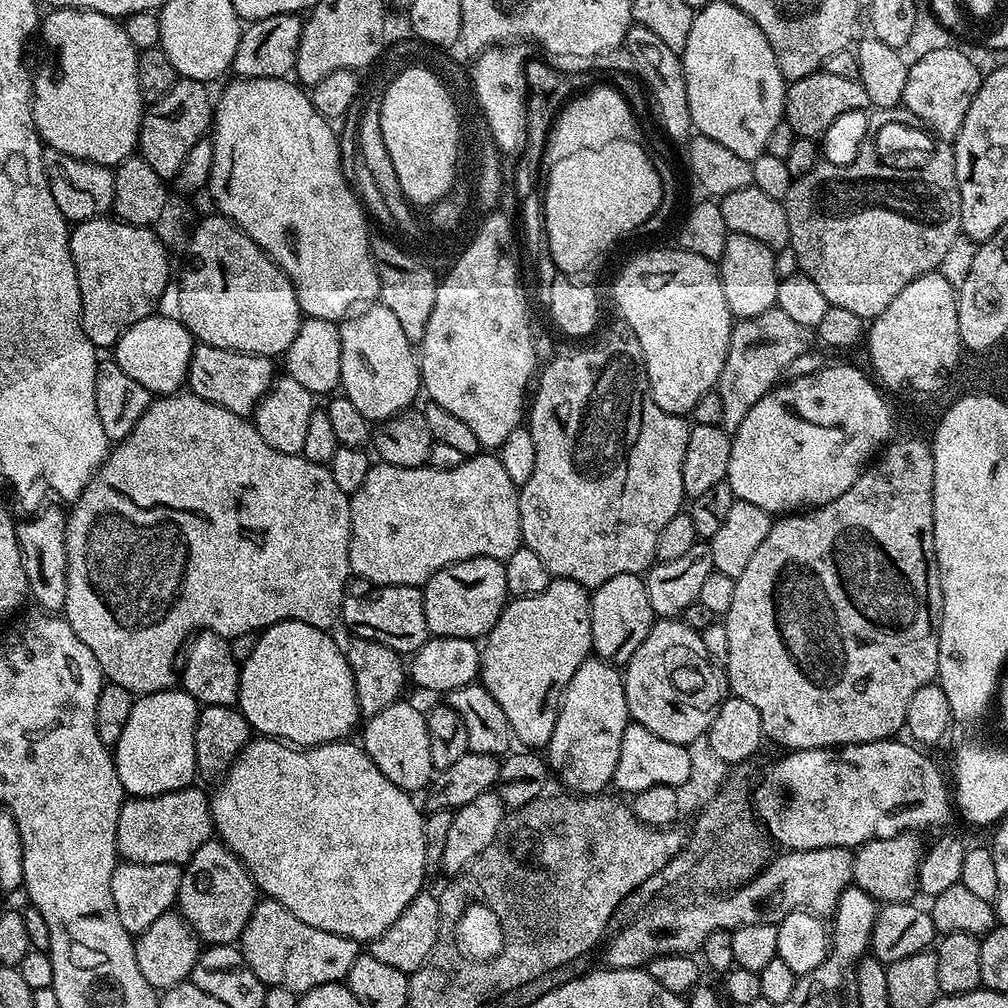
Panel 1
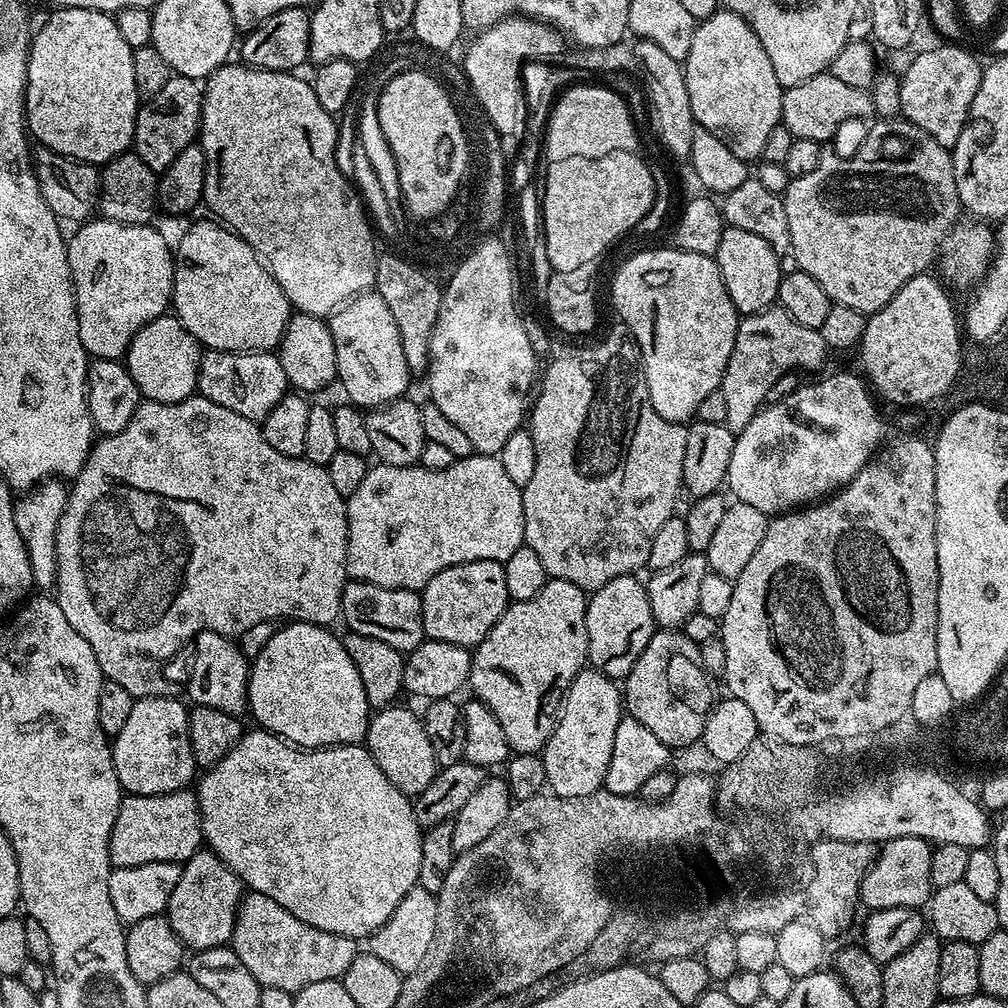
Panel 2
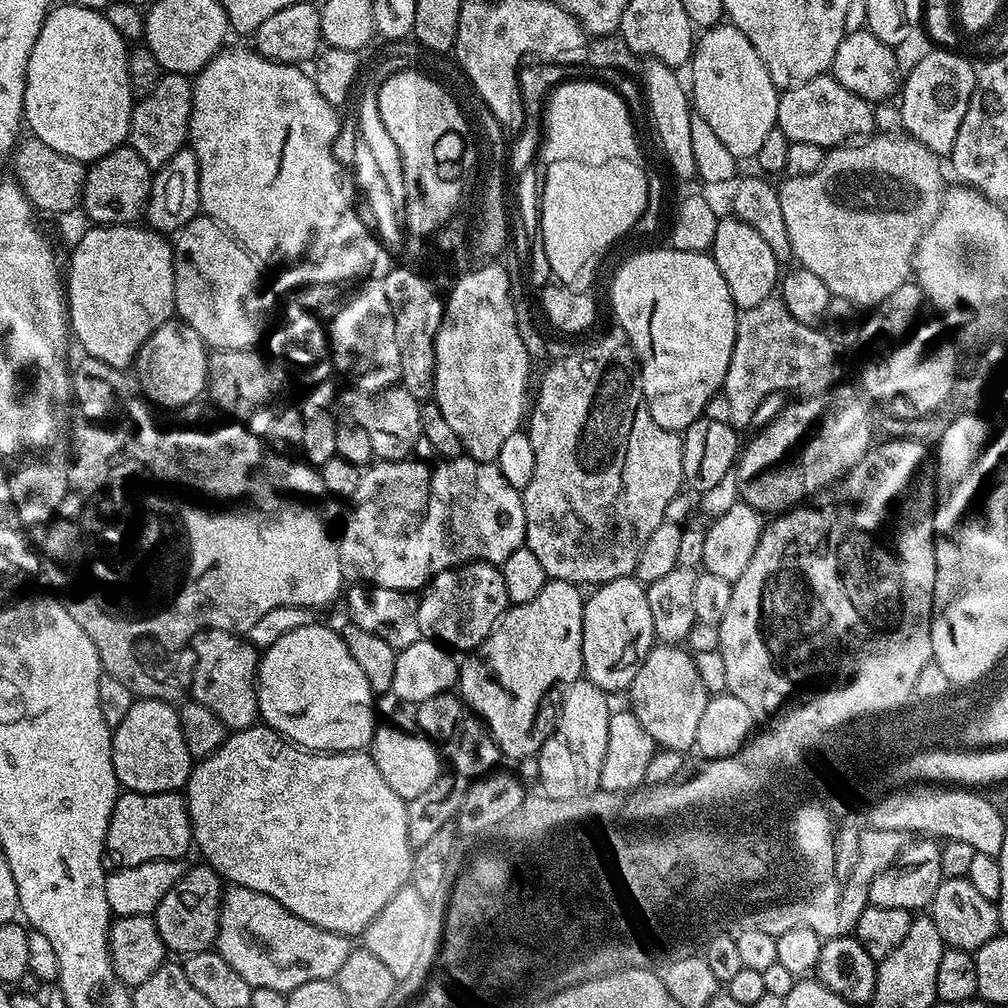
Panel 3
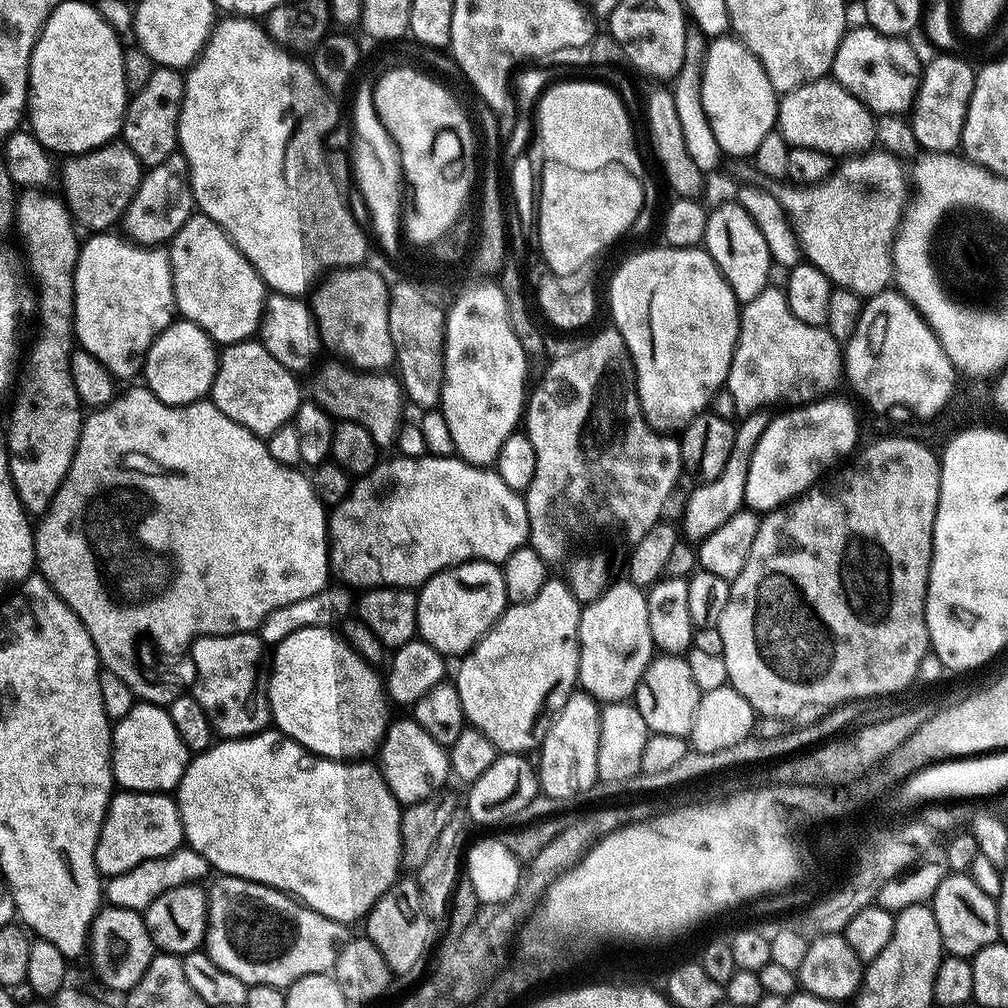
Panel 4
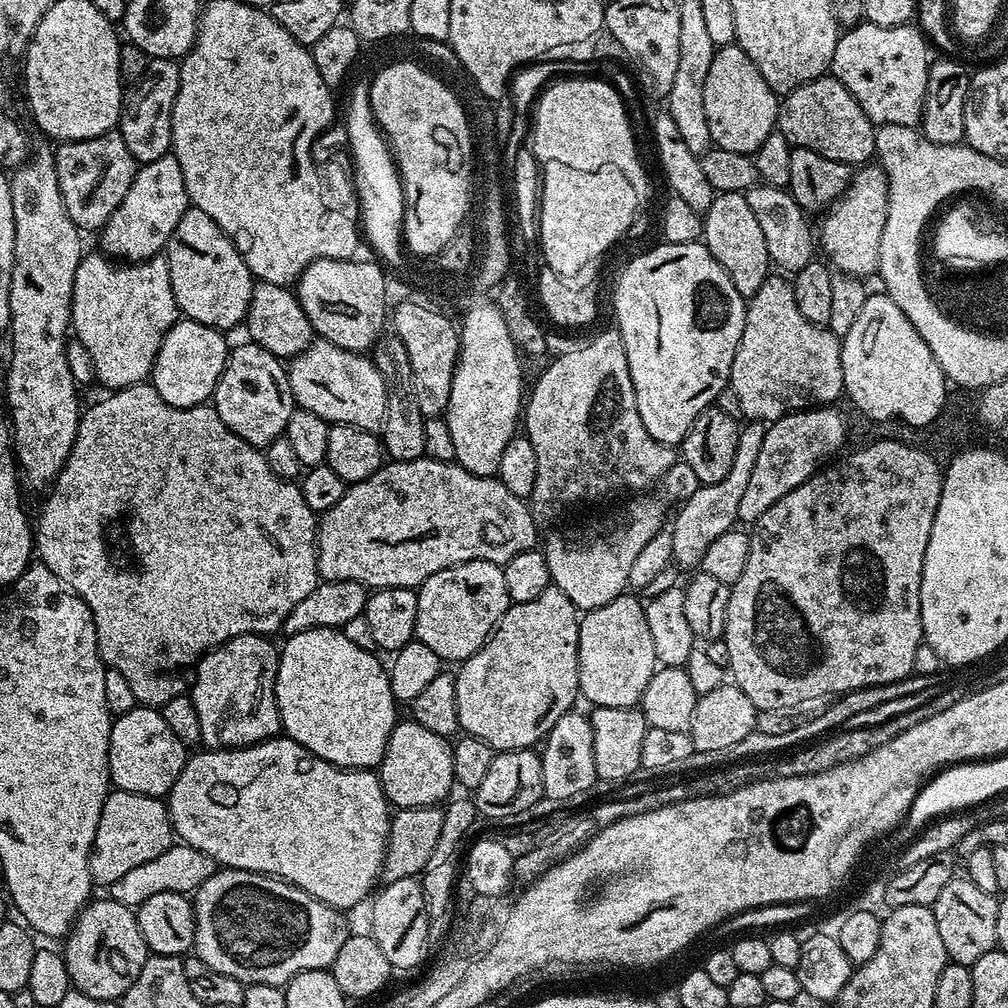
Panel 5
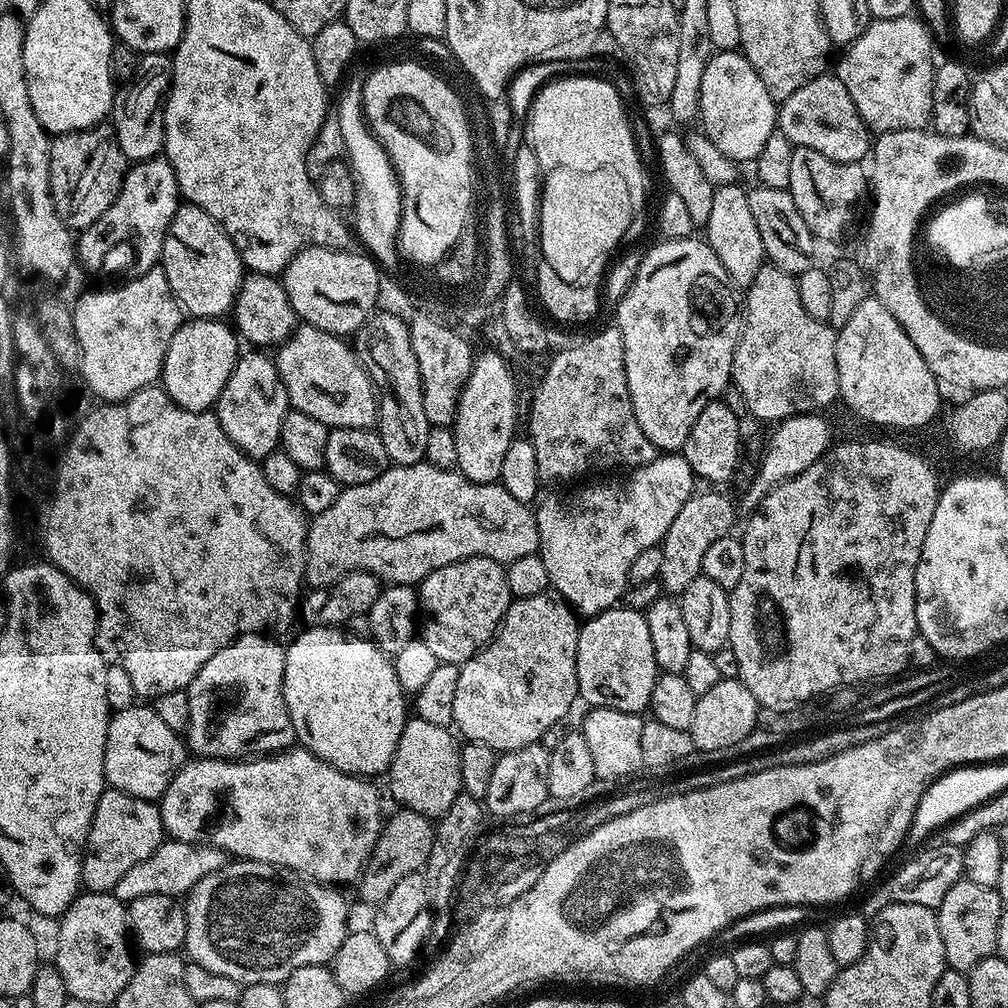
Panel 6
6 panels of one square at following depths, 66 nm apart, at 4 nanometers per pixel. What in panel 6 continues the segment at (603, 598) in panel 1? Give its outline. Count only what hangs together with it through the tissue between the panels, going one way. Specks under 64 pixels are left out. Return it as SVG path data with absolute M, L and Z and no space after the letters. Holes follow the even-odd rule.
M617 606L607 608L606 611L599 612L597 616L589 616L581 623L576 651L576 677L578 678L578 696L581 701L585 700L585 705L643 713L652 703L652 691L657 675L654 646L650 643L650 629L646 626L643 612Z

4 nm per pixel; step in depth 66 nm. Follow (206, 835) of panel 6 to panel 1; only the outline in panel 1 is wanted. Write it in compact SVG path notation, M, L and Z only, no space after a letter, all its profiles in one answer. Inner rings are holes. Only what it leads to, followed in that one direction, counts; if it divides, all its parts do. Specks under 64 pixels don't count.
M253 738L242 749L234 763L228 767L222 779L215 785L216 793L210 796L212 809L212 827L215 835L240 859L246 871L252 875L257 889L267 899L277 900L294 918L306 922L306 926L314 926L318 930L326 930L330 934L345 936L357 942L371 942L379 938L383 932L390 930L402 910L425 887L424 872L428 868L426 858L426 838L424 837L424 816L411 795L403 792L378 766L372 764L372 759L364 753L359 743L333 742L330 744L317 744L301 750L285 741L275 738Z

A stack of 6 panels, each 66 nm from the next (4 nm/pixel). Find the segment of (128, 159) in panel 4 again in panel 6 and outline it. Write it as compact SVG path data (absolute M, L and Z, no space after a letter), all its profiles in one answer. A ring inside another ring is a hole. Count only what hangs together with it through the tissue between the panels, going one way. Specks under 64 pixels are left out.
M107 123L81 132L59 133L50 146L50 194L54 198L54 210L58 210L58 218L62 218L62 222L66 222L66 226L73 230L83 230L98 222L98 218L102 218L102 214L114 206L129 167L130 162L122 154L114 130Z

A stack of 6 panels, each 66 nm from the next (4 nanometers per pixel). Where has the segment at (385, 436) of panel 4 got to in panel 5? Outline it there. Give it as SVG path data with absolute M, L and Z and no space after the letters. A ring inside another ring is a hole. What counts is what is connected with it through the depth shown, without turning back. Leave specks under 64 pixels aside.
M316 338L302 354L291 357L287 370L295 407L318 414L329 426L349 424L374 433L383 429L388 419L390 385L367 355L347 352L329 340Z

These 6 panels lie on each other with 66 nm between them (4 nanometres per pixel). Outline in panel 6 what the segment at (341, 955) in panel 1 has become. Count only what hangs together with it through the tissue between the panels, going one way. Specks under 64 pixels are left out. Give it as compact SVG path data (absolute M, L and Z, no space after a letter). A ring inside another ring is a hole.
M237 860L226 862L222 870L214 870L214 874L206 874L198 886L188 891L183 897L184 913L186 914L186 938L184 939L183 951L187 959L198 966L206 966L206 970L214 970L214 974L222 974L225 978L234 978L239 984L253 984L254 982L270 982L271 984L283 985L284 980L294 970L302 966L314 966L315 964L327 965L338 954L342 942L348 937L350 925L348 925L348 904L344 901L343 891L332 886L317 884L315 880L309 880L298 872L291 872L289 868L279 868L266 862L254 862L253 860Z

